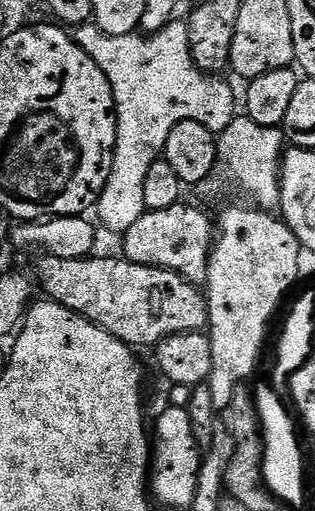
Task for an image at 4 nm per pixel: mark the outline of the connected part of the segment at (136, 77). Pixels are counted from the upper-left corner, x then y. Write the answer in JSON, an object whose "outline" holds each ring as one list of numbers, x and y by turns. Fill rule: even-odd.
{"outline":[[173,19,157,33,142,35,140,32,127,35,107,35,96,24,80,26,76,30,75,40,91,59,107,75,111,83,113,107,117,114,117,145,113,148,113,170,107,179,105,189,97,199,96,220,106,225,111,232,123,235,145,213,143,203,143,182,147,179,147,167,155,163,164,154,167,135,179,123,194,121,203,123,215,135,224,131,239,113,239,101,233,98,233,89,221,77,205,73,193,62,188,41,188,27,184,20]]}

